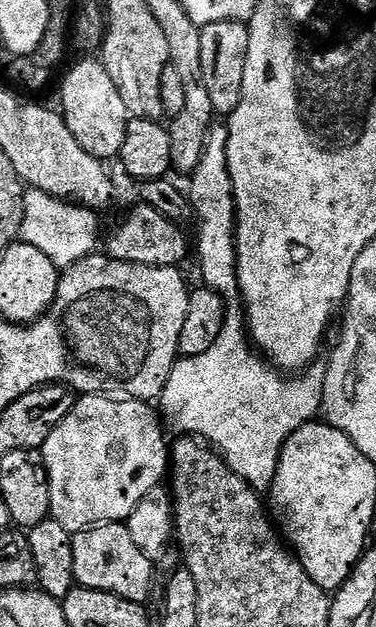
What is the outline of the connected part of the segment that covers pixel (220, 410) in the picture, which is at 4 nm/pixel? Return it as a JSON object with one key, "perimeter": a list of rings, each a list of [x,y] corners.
{"perimeter":[[[215,125],[208,131],[201,159],[189,179],[189,207],[199,218],[202,282],[223,298],[227,316],[211,348],[197,357],[183,357],[176,362],[161,396],[161,415],[170,430],[172,427],[180,436],[206,441],[222,455],[237,477],[244,479],[253,490],[267,493],[273,485],[277,461],[287,438],[320,414],[327,368],[316,361],[298,377],[285,377],[284,372],[253,350],[235,272],[235,202],[231,198],[227,169],[226,126]]]}

